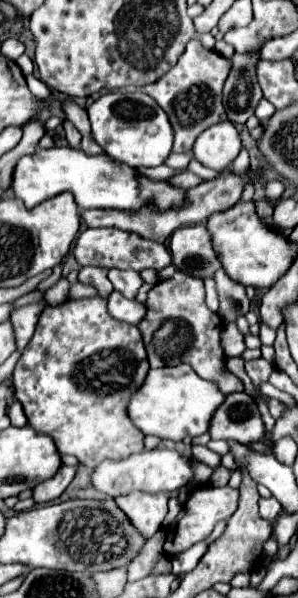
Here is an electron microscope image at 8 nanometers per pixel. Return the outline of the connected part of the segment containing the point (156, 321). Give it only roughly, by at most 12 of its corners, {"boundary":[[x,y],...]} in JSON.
{"boundary":[[176,270],[148,292],[138,328],[150,368],[190,364],[222,394],[222,320],[200,278]]}

